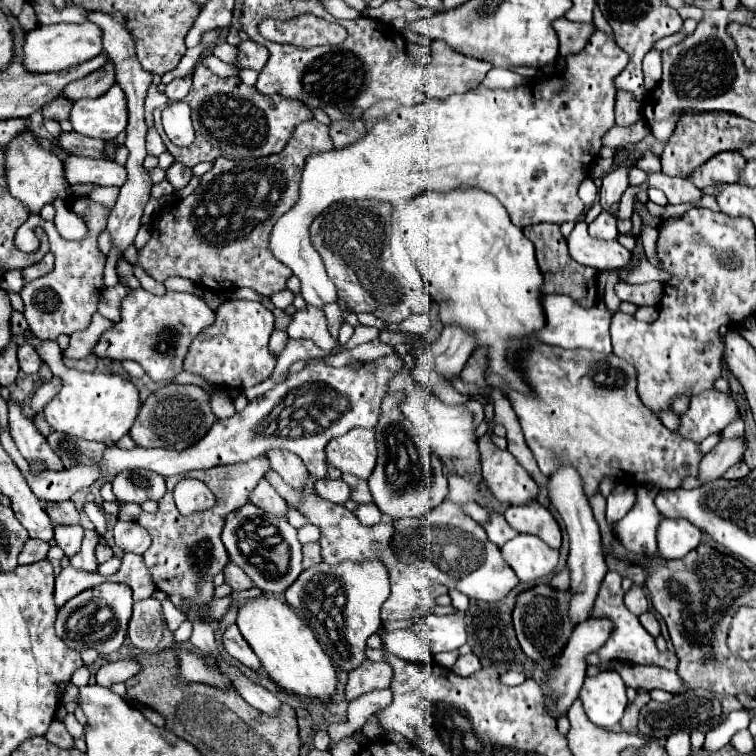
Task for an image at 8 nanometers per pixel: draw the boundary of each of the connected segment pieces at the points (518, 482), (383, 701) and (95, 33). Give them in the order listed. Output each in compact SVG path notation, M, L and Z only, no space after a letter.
M486 433L478 439L478 449L484 481L498 499L516 505L536 497L538 485L534 483L534 479L522 469L522 465L508 449L494 445L492 433Z
M382 689L382 691L372 691L368 695L362 695L362 699L356 699L348 705L348 719L346 725L342 723L332 723L328 727L330 733L330 741L334 743L340 737L352 735L358 727L362 727L368 717L380 709L384 709L388 703L392 701L392 691L390 689Z
M86 21L86 23L58 23L58 25L38 25L32 33L26 35L22 47L22 65L28 73L42 75L52 71L62 71L76 63L84 63L102 53L102 31Z

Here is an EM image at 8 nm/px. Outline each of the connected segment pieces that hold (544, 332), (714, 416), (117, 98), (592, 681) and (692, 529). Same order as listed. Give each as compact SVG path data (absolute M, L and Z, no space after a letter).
M542 295L542 309L544 309L544 317L546 317L546 325L544 329L536 331L532 335L532 339L540 341L540 343L548 343L548 345L556 345L556 347L564 347L564 349L594 349L600 351L604 355L612 353L612 345L610 345L610 319L612 313L606 309L604 303L598 303L592 309L582 309L572 297L568 295Z
M706 389L690 397L690 407L680 415L678 435L702 443L708 435L722 433L732 421L740 419L740 411L730 393Z
M112 85L108 93L96 99L78 99L70 111L70 123L76 133L110 141L126 129L126 113L124 93L118 85Z
M602 671L594 677L586 677L580 699L588 719L604 729L612 729L622 719L628 705L626 685L616 671Z
M664 519L658 531L658 551L666 559L680 559L702 541L702 529L684 519Z

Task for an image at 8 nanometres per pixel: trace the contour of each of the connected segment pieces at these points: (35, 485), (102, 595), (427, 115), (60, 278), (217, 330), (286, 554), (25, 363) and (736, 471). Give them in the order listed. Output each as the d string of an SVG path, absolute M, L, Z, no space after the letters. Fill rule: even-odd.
M392 353L388 357L376 359L376 369L368 369L362 365L360 369L352 371L348 367L328 367L322 361L310 361L300 373L288 375L282 383L278 383L266 395L248 403L248 407L228 419L218 419L208 433L182 451L176 449L144 449L136 447L130 451L108 447L104 459L94 465L76 465L72 469L60 473L42 473L30 475L28 485L36 493L38 499L46 501L70 501L72 495L92 485L98 479L106 479L108 475L118 475L124 469L150 469L158 475L178 475L192 469L210 469L216 465L232 465L240 461L248 461L252 457L266 455L272 449L284 449L296 453L310 475L326 477L326 463L324 463L324 447L330 439L344 435L350 429L364 427L372 429L378 423L380 403L386 393L386 383L392 373L398 371L402 359ZM276 409L276 419L270 413Z
M102 583L98 587L82 591L80 595L72 597L64 607L60 607L56 619L56 635L60 635L72 649L84 651L94 647L100 655L106 655L122 647L130 615L132 589L128 589L128 585L124 583Z
M594 31L594 35L590 37L588 45L572 55L572 57L566 57L566 71L562 75L554 75L552 79L544 81L544 83L526 83L522 87L514 87L514 89L476 89L476 91L468 91L468 93L462 93L462 95L452 95L448 99L426 99L424 103L420 105L414 105L414 107L398 107L394 113L390 113L388 117L376 121L364 137L360 137L358 141L350 143L348 147L340 147L340 149L332 149L332 151L318 151L318 153L310 153L306 157L306 163L304 163L304 171L302 171L302 181L300 181L300 197L296 201L296 205L278 219L276 227L272 229L272 235L270 235L270 251L272 255L282 261L284 265L288 265L294 275L300 277L302 281L302 291L300 295L310 303L310 305L316 305L316 307L324 307L326 303L330 301L336 301L336 285L332 283L332 279L326 275L326 269L324 269L324 263L322 263L322 257L314 251L314 245L310 241L310 225L312 221L326 209L330 207L332 203L336 201L346 201L346 199L378 199L378 201L386 201L386 203L404 203L408 199L412 199L416 193L420 191L450 191L450 189L456 189L460 185L466 185L466 187L480 187L488 193L492 193L508 211L510 215L510 221L518 227L528 227L528 225L536 225L536 223L564 223L564 221L576 221L582 213L584 213L584 203L578 199L578 185L582 183L582 179L588 177L588 171L590 171L590 163L594 161L596 153L600 151L602 147L602 135L614 127L614 97L616 97L616 89L612 87L612 79L628 65L630 57L628 53L620 51L614 41L604 35L602 31Z
M78 197L76 203L72 203L72 211L82 215L90 235L82 241L66 241L60 237L54 221L44 221L38 227L42 227L50 241L50 251L56 255L56 267L52 273L34 279L24 285L20 291L24 299L24 317L28 321L30 331L40 339L56 339L60 333L74 333L82 327L88 327L90 317L96 313L98 299L104 291L104 265L106 257L100 253L96 237L100 229L106 227L108 211L100 203L92 203L86 197Z
M248 299L224 301L216 309L216 321L192 341L192 347L184 359L184 371L204 377L214 387L242 391L258 385L272 373L276 365L276 359L268 351L268 339L272 331L274 317L262 303Z
M252 503L242 505L226 517L222 541L226 545L230 561L244 569L244 573L264 593L284 593L302 573L302 545L298 541L298 529L292 527L288 519L266 513Z
M24 343L18 347L18 361L20 361L20 369L24 373L38 373L42 359L38 357L38 353L34 351L34 347L30 343Z
M740 461L740 463L732 465L732 467L724 473L724 479L742 479L742 477L746 477L748 473L750 473L748 465L746 465L744 461Z

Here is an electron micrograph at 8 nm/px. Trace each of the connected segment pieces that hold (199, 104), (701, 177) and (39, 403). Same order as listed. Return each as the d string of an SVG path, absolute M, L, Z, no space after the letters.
M202 63L194 69L194 83L184 101L192 107L192 123L196 139L190 147L176 147L168 139L161 121L162 109L154 111L155 127L172 157L186 165L194 167L200 161L212 161L216 157L228 159L256 159L280 153L292 127L312 117L312 111L298 99L288 99L284 95L262 95L256 87L242 83L240 77L218 77Z
M724 151L714 155L712 161L698 167L692 177L698 189L708 187L708 183L736 183L746 167L746 159L738 151Z
M54 377L54 379L48 381L48 383L42 383L42 385L34 391L34 397L30 399L32 411L34 411L34 413L40 413L40 411L44 409L44 405L46 405L52 397L56 397L58 391L60 391L60 379L58 379L58 377Z

